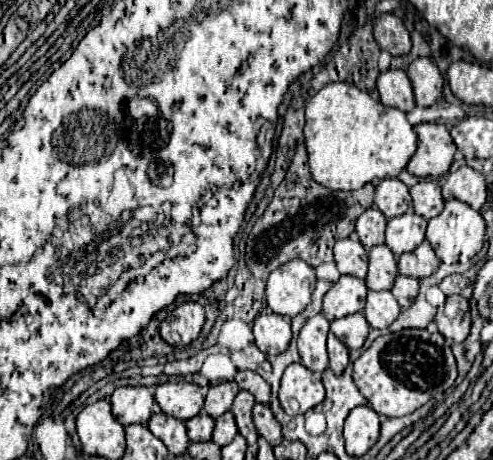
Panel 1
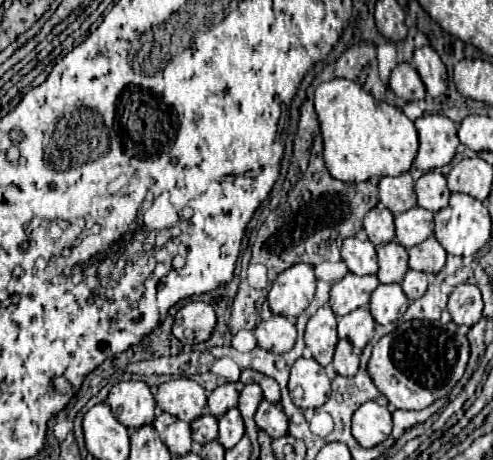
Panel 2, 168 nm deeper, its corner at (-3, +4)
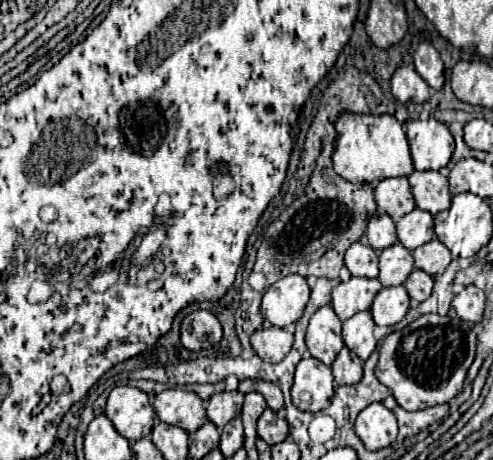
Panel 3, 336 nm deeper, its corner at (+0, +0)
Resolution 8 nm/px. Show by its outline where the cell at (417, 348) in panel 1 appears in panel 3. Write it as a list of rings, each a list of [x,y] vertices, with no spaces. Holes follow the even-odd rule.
[[[419,317],[403,331],[393,331],[383,339],[375,377],[393,393],[397,405],[405,411],[419,411],[447,403],[461,391],[467,369],[475,357],[477,339],[471,329],[473,323],[459,321],[457,317]]]

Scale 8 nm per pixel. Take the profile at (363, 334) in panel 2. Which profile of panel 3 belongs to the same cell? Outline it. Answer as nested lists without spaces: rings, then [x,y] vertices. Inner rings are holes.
[[[369,311],[355,313],[351,319],[343,321],[343,341],[363,361],[373,353],[377,345],[373,339],[373,327],[375,323]]]

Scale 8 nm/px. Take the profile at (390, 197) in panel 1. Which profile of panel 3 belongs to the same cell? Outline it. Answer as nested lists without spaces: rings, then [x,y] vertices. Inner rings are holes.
[[[407,177],[383,179],[375,187],[375,201],[393,221],[399,221],[403,215],[415,209],[415,201]]]

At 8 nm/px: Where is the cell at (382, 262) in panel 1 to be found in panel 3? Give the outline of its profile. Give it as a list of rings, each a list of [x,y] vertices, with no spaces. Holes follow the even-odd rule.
[[[395,243],[379,255],[379,281],[383,287],[403,285],[413,271],[413,257],[401,243]]]

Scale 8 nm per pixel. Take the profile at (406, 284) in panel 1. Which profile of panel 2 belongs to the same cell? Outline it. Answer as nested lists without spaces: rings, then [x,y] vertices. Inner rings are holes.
[[[410,269],[406,273],[404,281],[402,281],[402,289],[404,289],[404,293],[406,293],[408,299],[412,299],[412,301],[420,299],[426,293],[426,289],[428,289],[428,275],[422,273],[422,271]]]

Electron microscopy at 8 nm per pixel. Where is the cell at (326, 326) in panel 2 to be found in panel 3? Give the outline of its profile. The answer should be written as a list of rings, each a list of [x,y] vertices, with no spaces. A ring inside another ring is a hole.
[[[331,305],[317,309],[309,321],[305,343],[309,353],[325,363],[327,367],[335,361],[339,349],[345,345],[341,339],[341,319],[335,315]]]

